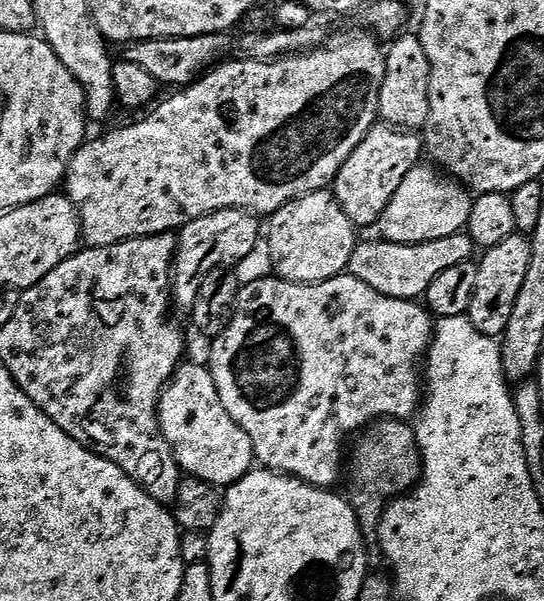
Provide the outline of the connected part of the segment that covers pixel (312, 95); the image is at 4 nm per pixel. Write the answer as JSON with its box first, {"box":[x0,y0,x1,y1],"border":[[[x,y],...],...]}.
{"box":[65,32,387,246],"border":[[[370,32],[355,33],[343,42],[324,44],[302,55],[288,55],[274,61],[224,60],[203,74],[192,85],[180,88],[172,97],[164,96],[136,125],[123,125],[96,141],[88,140],[73,155],[65,178],[65,196],[79,208],[83,219],[83,241],[88,246],[116,245],[134,237],[152,237],[158,233],[175,233],[183,229],[193,219],[201,219],[210,213],[222,209],[246,209],[256,215],[270,215],[285,207],[290,201],[296,201],[307,193],[316,193],[327,189],[334,182],[337,171],[345,167],[345,159],[353,155],[357,143],[374,127],[379,117],[381,83],[385,83],[385,63],[387,54],[380,38]]]}

